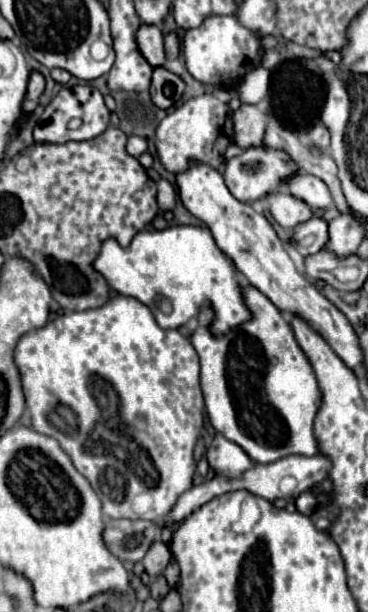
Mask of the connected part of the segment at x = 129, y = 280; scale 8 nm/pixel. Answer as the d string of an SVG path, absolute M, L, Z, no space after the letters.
M175 225L163 231L139 231L125 249L115 239L107 239L93 263L111 289L119 295L135 297L153 311L157 325L177 329L197 317L199 309L209 303L215 311L211 331L223 335L251 317L241 295L239 275L231 261L215 245L207 227Z

